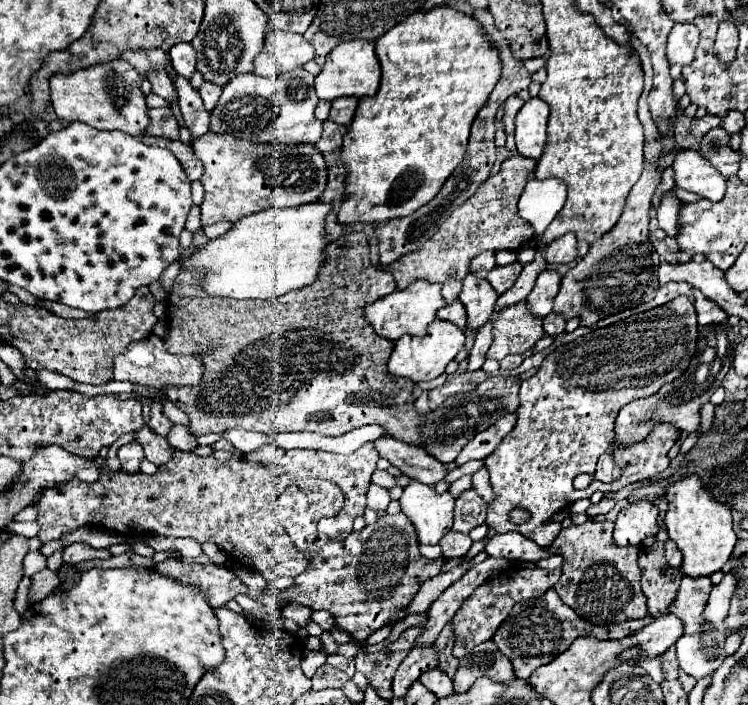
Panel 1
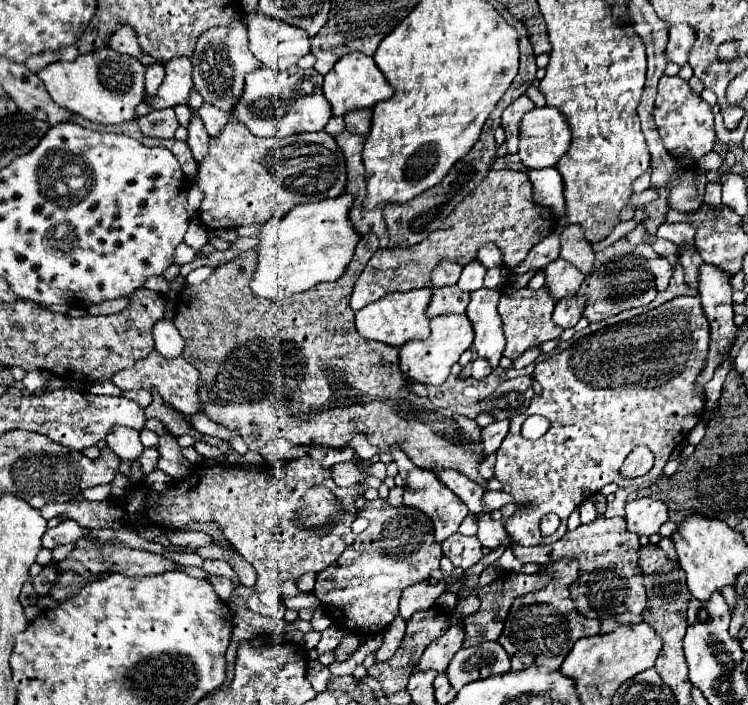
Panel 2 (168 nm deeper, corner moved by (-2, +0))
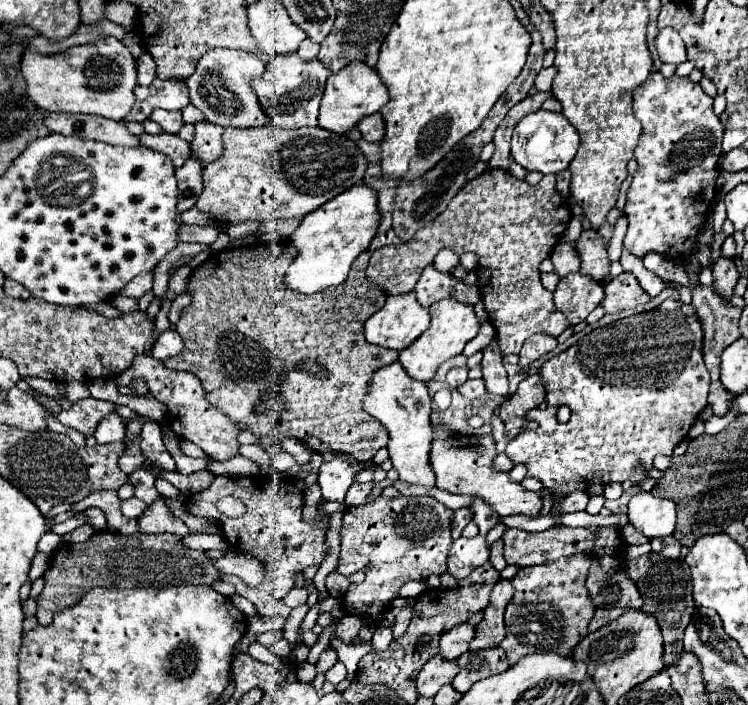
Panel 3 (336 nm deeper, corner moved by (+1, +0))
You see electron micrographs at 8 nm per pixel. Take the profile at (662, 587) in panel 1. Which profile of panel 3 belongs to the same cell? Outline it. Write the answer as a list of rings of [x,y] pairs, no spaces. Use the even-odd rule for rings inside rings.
[[[655,552],[643,554],[635,560],[627,560],[625,562],[625,574],[629,574],[641,596],[643,596],[643,612],[645,614],[653,614],[659,622],[661,634],[665,638],[665,654],[663,660],[665,664],[673,664],[681,652],[683,652],[683,644],[681,644],[681,636],[695,612],[695,602],[693,602],[693,584],[691,584],[691,576],[689,576],[689,564],[683,560],[669,560],[663,558]]]

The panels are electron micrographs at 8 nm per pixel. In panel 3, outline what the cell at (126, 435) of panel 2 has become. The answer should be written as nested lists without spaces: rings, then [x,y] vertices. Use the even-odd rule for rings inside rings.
[[[111,412],[109,416],[105,416],[105,420],[101,420],[101,424],[97,424],[93,436],[99,444],[123,440],[125,438],[125,424],[121,422],[121,418],[115,412]]]

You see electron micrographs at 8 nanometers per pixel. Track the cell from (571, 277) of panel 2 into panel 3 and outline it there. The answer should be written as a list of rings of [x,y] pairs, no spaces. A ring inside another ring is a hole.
[[[559,242],[551,254],[551,262],[555,266],[555,274],[559,274],[561,278],[567,276],[569,272],[577,272],[581,266],[579,254],[573,242]]]

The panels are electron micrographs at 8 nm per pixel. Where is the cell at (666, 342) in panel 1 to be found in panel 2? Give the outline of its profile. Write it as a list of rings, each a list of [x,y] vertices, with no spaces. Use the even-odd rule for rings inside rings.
[[[678,296],[646,314],[634,316],[632,320],[620,322],[616,326],[606,326],[596,334],[588,334],[560,354],[554,354],[536,364],[534,378],[540,382],[542,394],[536,394],[532,398],[528,412],[512,418],[510,430],[496,452],[494,464],[494,476],[502,482],[502,490],[510,494],[514,502],[522,508],[506,518],[504,524],[506,532],[518,544],[546,546],[560,540],[566,534],[566,520],[572,510],[592,494],[600,492],[600,488],[606,484],[614,482],[620,488],[626,488],[662,476],[662,470],[670,460],[672,450],[686,440],[692,426],[702,418],[704,392],[694,392],[692,384],[704,368],[704,360],[708,354],[708,330],[708,320],[704,316],[698,296]],[[532,414],[540,414],[550,420],[548,432],[534,442],[520,436],[522,422]],[[640,444],[648,446],[656,458],[652,470],[640,478],[620,478],[618,470],[622,462]],[[550,512],[560,516],[560,526],[556,534],[542,536],[538,524],[542,516]]]

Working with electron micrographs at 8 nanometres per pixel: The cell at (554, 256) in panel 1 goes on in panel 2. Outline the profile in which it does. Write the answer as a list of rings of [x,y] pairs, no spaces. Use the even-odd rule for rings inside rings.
[[[570,224],[560,234],[560,258],[574,264],[580,272],[590,274],[594,264],[594,252],[584,238],[580,224]]]

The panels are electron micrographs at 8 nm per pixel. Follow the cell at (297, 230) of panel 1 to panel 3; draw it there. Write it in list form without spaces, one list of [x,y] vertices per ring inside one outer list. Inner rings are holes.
[[[355,184],[353,188],[341,192],[341,196],[335,196],[321,208],[309,212],[297,232],[289,238],[291,244],[299,248],[299,256],[293,260],[285,276],[287,288],[301,294],[313,294],[343,284],[353,260],[365,252],[375,238],[379,222],[381,214],[377,208],[377,190],[367,184]]]

